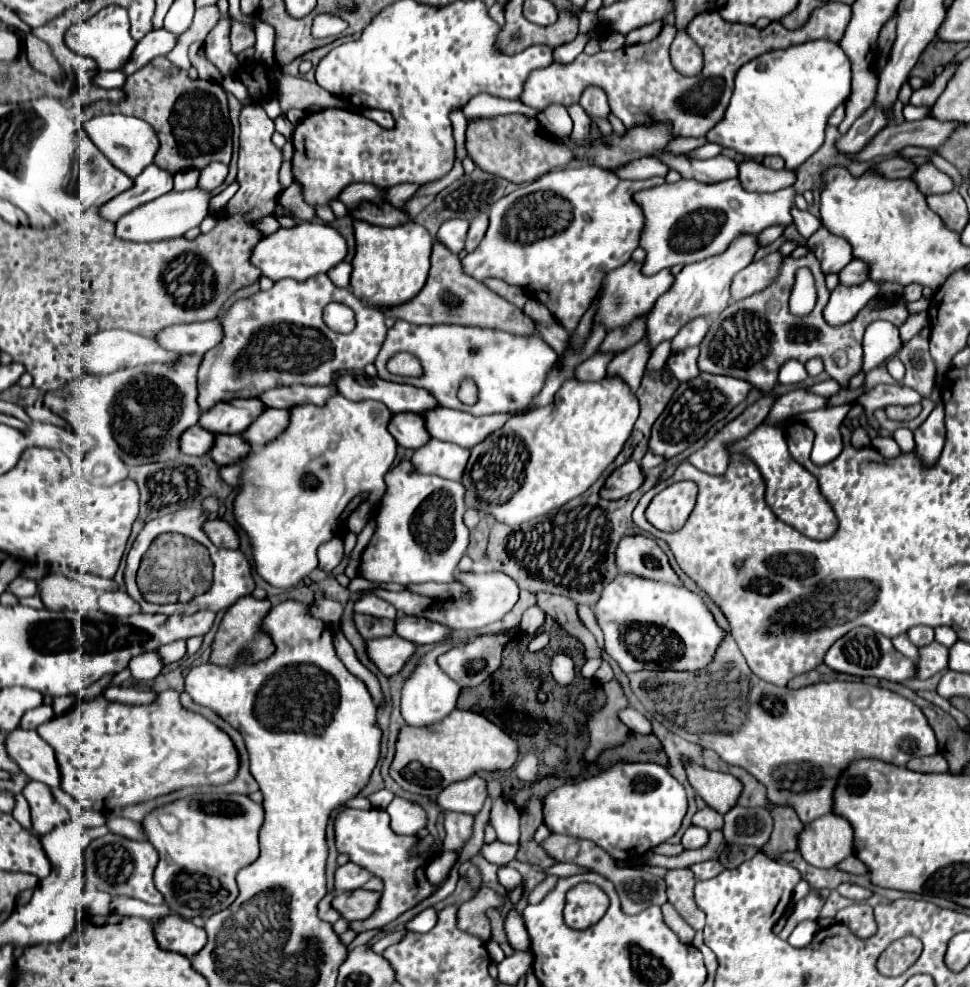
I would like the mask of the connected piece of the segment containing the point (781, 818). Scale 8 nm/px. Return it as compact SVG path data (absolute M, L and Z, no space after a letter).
M788 806L774 808L774 832L770 842L762 848L762 852L770 858L776 858L780 852L796 850L798 836L802 832L802 822L798 820L796 812Z

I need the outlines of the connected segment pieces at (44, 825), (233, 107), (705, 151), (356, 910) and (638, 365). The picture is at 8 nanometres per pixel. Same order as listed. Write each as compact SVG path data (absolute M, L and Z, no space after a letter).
M28 782L26 788L22 790L22 794L30 804L32 828L36 834L42 836L42 834L50 832L54 826L58 826L60 822L66 822L66 818L68 818L66 808L56 802L56 798L52 796L52 790L46 784Z
M227 93L227 94L228 94L230 122L232 122L232 126L233 126L233 134L232 134L233 153L232 153L232 159L230 161L230 164L232 164L232 160L236 160L236 176L237 176L237 172L238 172L237 162L238 162L239 135L240 135L239 116L243 106L234 95L230 93Z
M708 142L706 146L702 146L702 148L694 150L692 154L694 154L694 156L698 156L698 158L712 158L712 156L718 156L720 152L722 152L720 144L712 144L712 142Z
M352 890L352 892L340 892L336 894L336 898L332 900L332 908L340 912L342 918L346 918L348 922L354 920L366 920L378 906L380 894L378 892L370 892L370 890Z
M642 338L632 348L626 348L624 352L618 352L614 356L614 360L608 366L608 376L618 374L622 380L628 382L630 390L636 392L636 388L640 386L640 380L644 376L650 354L652 352L648 352L648 340Z

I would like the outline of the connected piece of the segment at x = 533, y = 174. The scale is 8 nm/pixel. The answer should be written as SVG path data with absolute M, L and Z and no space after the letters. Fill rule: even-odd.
M506 114L496 118L468 120L466 152L482 170L506 178L514 184L532 182L556 166L566 166L572 160L568 148L558 146L546 136L536 118L524 114ZM536 128L536 132L534 132Z

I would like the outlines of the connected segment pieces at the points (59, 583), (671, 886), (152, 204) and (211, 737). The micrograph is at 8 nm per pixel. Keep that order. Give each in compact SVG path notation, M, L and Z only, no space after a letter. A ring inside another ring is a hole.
M48 574L40 580L40 600L48 610L74 610L84 612L96 608L96 590L84 588L82 584L62 574Z
M684 868L684 870L668 870L664 880L668 884L670 904L678 910L678 914L694 930L702 930L704 928L704 912L694 902L694 884L696 884L694 874L688 868Z
M192 188L192 190L182 190L182 192L172 190L124 214L116 222L116 236L122 240L130 240L130 242L160 242L160 240L184 236L190 228L200 226L200 222L208 216L210 198L212 198L212 192L202 190L202 188Z
M166 690L158 694L158 700L154 704L144 706L110 702L102 694L98 694L94 700L78 700L72 710L54 716L48 724L42 724L36 732L44 740L48 740L48 744L56 752L62 774L62 790L72 794L82 804L82 808L94 808L108 814L114 808L146 802L178 788L226 784L234 780L238 770L238 754L232 740L204 716L184 710L178 698L178 692ZM72 738L78 740L78 744L86 746L72 746Z

